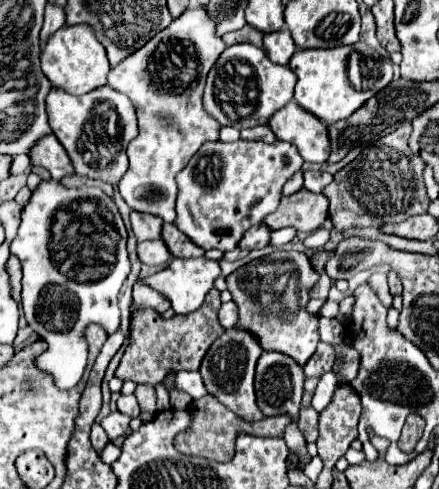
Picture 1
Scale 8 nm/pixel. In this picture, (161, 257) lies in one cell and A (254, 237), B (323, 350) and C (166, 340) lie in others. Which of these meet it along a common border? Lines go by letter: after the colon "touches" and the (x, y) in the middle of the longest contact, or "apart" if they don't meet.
A: apart
B: apart
C: apart

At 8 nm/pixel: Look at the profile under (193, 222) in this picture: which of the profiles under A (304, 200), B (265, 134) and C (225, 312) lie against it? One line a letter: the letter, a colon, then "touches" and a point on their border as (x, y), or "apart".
A: touches (275, 209)
B: touches (258, 140)
C: apart

